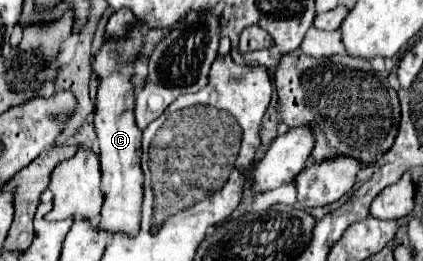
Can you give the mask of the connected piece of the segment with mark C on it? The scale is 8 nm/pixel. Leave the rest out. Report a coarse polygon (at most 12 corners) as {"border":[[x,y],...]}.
{"border":[[142,24],[106,42],[94,126],[104,204],[98,228],[140,228],[142,130],[128,64]]}

